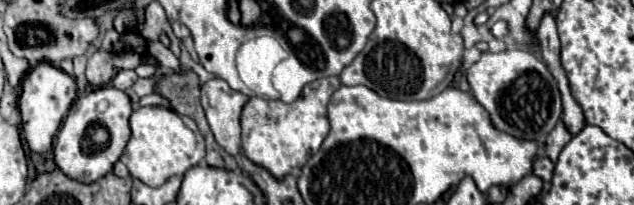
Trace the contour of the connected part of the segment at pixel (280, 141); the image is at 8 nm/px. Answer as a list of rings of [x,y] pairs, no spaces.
[[[337,77],[317,79],[309,83],[303,89],[301,97],[291,105],[273,99],[251,97],[241,113],[241,147],[245,157],[249,157],[255,165],[267,169],[277,181],[281,181],[293,169],[303,167],[305,161],[309,161],[309,157],[317,153],[329,133],[327,105],[339,85],[341,83]]]

